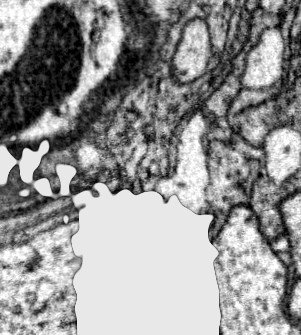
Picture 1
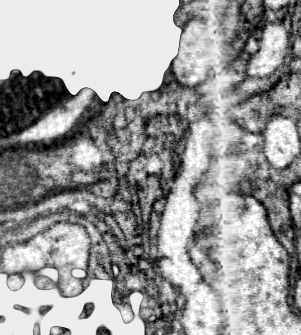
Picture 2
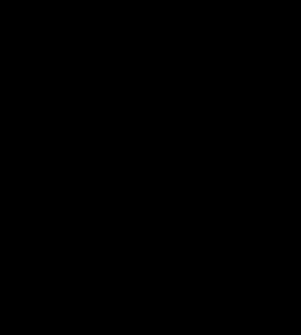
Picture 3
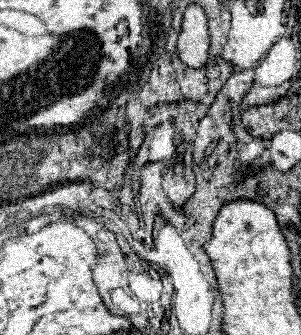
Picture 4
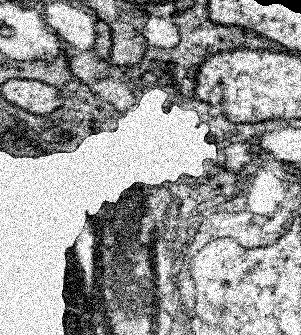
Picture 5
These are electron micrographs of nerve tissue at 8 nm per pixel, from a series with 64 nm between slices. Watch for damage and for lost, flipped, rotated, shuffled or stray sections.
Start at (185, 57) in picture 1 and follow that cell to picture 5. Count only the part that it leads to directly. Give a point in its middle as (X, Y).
(38, 97)

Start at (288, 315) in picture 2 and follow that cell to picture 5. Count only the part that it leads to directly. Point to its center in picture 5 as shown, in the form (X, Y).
(251, 85)

